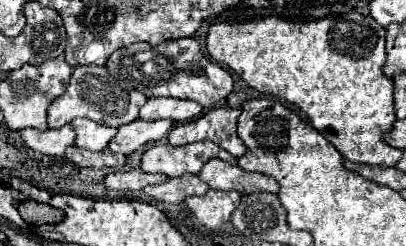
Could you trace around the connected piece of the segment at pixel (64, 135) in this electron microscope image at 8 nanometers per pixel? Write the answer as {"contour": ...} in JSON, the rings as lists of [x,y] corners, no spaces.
{"contour":[[[69,124],[57,128],[57,130],[47,130],[47,132],[39,132],[35,128],[25,128],[21,130],[23,142],[47,156],[63,156],[65,148],[71,146],[75,142],[75,132]]]}

